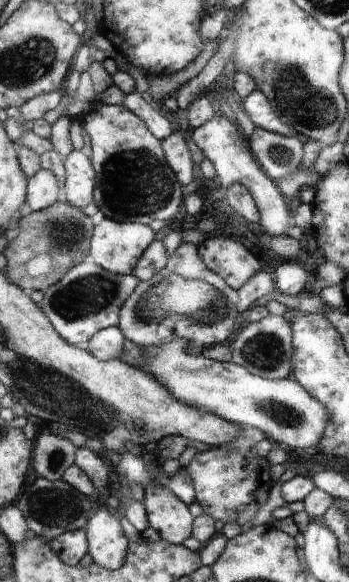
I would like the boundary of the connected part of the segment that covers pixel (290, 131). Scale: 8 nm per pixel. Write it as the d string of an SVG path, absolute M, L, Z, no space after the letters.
M254 90L244 99L239 100L243 109L250 115L256 128L270 130L272 133L282 134L284 137L296 137L299 141L308 142L306 135L299 134L293 127L282 123L275 111L270 107L268 98L262 90Z

